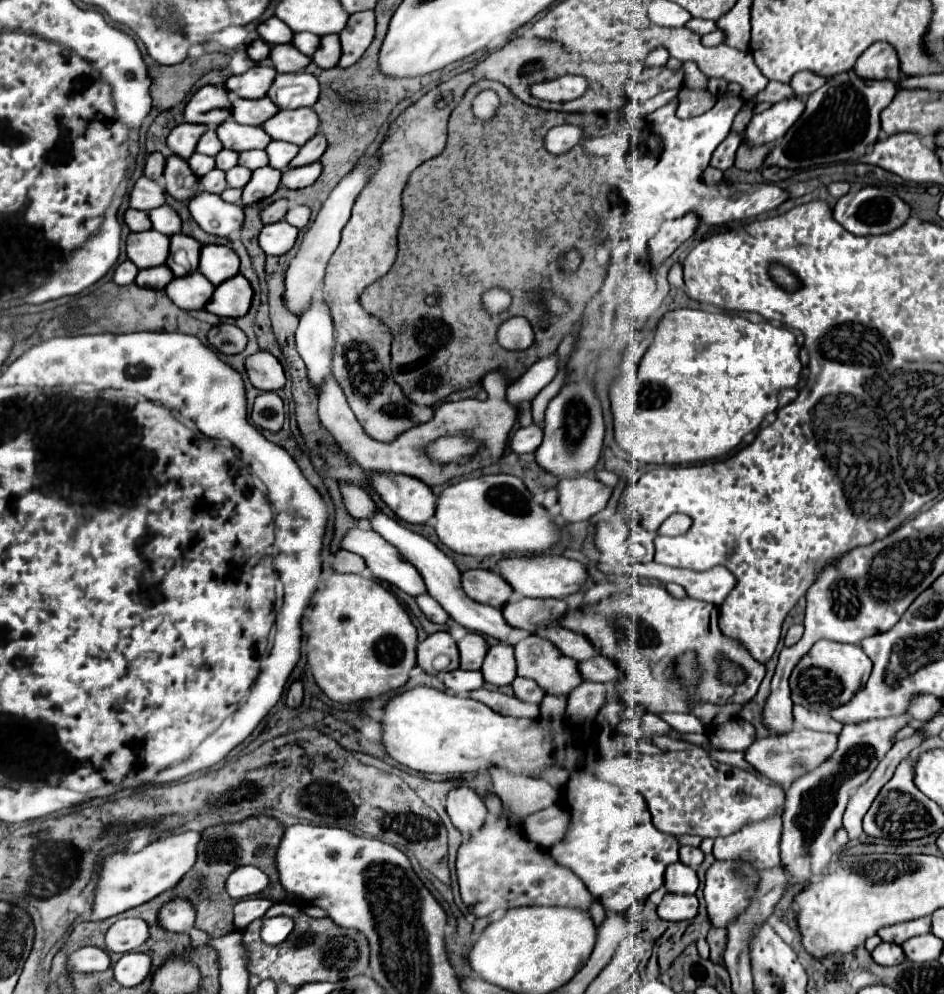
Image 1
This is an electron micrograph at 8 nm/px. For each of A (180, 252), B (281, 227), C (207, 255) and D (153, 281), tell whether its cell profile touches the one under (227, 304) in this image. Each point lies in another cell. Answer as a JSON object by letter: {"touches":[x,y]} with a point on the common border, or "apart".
{"A":"apart","B":"apart","C":{"touches":[227,280]},"D":"apart"}

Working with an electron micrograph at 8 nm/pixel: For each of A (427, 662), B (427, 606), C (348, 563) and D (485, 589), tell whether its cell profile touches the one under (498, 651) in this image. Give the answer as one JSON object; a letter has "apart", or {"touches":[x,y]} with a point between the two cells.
{"A":"apart","B":"apart","C":"apart","D":"apart"}

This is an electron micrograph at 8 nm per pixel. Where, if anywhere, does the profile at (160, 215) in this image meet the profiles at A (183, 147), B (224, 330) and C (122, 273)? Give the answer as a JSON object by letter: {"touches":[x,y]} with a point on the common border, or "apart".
{"A":"apart","B":"apart","C":"apart"}

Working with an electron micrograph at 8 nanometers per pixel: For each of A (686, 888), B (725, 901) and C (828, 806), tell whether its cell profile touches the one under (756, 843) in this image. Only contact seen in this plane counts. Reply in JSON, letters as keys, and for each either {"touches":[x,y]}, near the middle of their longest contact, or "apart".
{"A":"apart","B":{"touches":[741,861]},"C":{"touches":[780,837]}}

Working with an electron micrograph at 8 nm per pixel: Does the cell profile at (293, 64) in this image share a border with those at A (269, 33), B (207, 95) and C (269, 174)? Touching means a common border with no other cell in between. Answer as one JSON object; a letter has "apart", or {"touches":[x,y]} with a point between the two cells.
{"A":{"touches":[282,43]},"B":"apart","C":"apart"}

